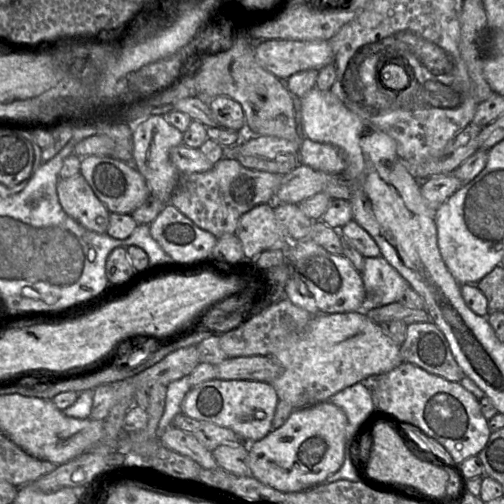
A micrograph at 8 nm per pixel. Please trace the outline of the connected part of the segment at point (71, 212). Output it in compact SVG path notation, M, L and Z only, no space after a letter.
M81 173L59 179L57 194L63 210L76 222L90 231L107 233L110 212Z

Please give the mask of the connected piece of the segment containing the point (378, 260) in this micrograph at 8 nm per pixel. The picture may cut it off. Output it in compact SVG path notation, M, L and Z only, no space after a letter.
M382 255L365 258L361 276L365 287L365 299L357 312L367 313L372 309L398 302L399 297L410 287Z

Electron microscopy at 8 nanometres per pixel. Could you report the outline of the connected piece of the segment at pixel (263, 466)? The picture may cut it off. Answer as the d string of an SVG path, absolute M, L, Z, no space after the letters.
M329 401L294 409L281 427L249 444L251 476L283 493L301 492L322 484L344 462L347 423L345 412Z

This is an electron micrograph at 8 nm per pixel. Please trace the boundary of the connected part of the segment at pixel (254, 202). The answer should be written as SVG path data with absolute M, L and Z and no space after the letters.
M223 157L206 172L181 173L170 198L170 204L198 227L210 232L218 239L225 234L236 234L240 217L255 206L274 203L274 195L283 176L249 169L234 158Z

